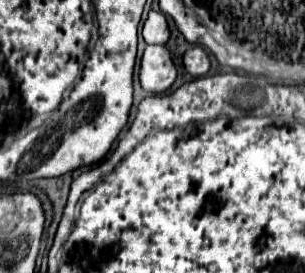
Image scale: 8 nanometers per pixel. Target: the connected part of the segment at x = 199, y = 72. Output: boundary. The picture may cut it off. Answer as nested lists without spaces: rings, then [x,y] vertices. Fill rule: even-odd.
[[[191,47],[183,55],[183,65],[185,71],[193,77],[203,77],[209,71],[209,57],[201,47]]]

